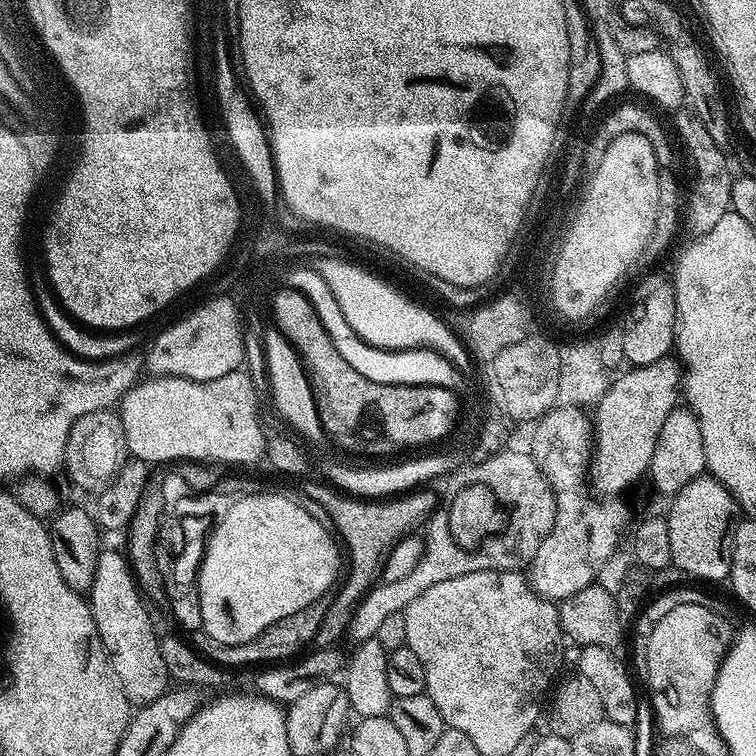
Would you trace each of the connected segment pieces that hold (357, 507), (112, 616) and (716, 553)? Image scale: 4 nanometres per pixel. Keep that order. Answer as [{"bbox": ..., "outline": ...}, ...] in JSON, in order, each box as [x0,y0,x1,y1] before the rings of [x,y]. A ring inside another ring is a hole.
[{"bbox":[304,483,438,648],"outline":[[[317,483],[306,485],[304,492],[328,515],[327,523],[334,529],[335,535],[346,549],[344,585],[342,580],[339,585],[340,593],[337,591],[330,602],[330,610],[326,610],[326,618],[322,618],[322,626],[318,626],[318,634],[314,641],[316,648],[331,648],[340,642],[336,640],[345,639],[348,623],[352,620],[357,604],[383,577],[386,558],[390,558],[390,550],[394,550],[394,546],[398,546],[402,538],[413,535],[427,525],[438,507],[438,499],[436,500],[432,492],[422,492],[426,490],[411,490],[391,498],[361,499],[347,495],[327,483]]]},{"bbox":[90,551,170,706],"outline":[[[101,551],[98,566],[94,570],[90,603],[98,634],[108,651],[108,660],[112,663],[128,703],[143,706],[169,691],[170,677],[159,649],[161,637],[156,634],[156,628],[148,617],[149,605],[137,585],[136,577],[132,575],[132,565],[128,563],[123,551]]]},{"bbox":[666,474,738,581],"outline":[[[701,474],[686,482],[669,504],[666,519],[672,564],[700,580],[727,581],[732,571],[730,537],[734,531],[732,515],[738,512],[736,499],[711,474]]]}]

